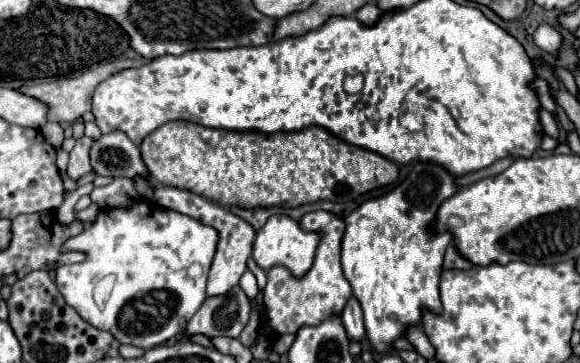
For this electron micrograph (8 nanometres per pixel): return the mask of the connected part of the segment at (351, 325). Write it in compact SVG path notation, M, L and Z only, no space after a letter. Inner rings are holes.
M351 297L341 313L341 319L343 319L343 325L349 333L349 339L353 341L359 341L363 335L365 335L365 327L363 327L363 311L361 311L361 303Z

